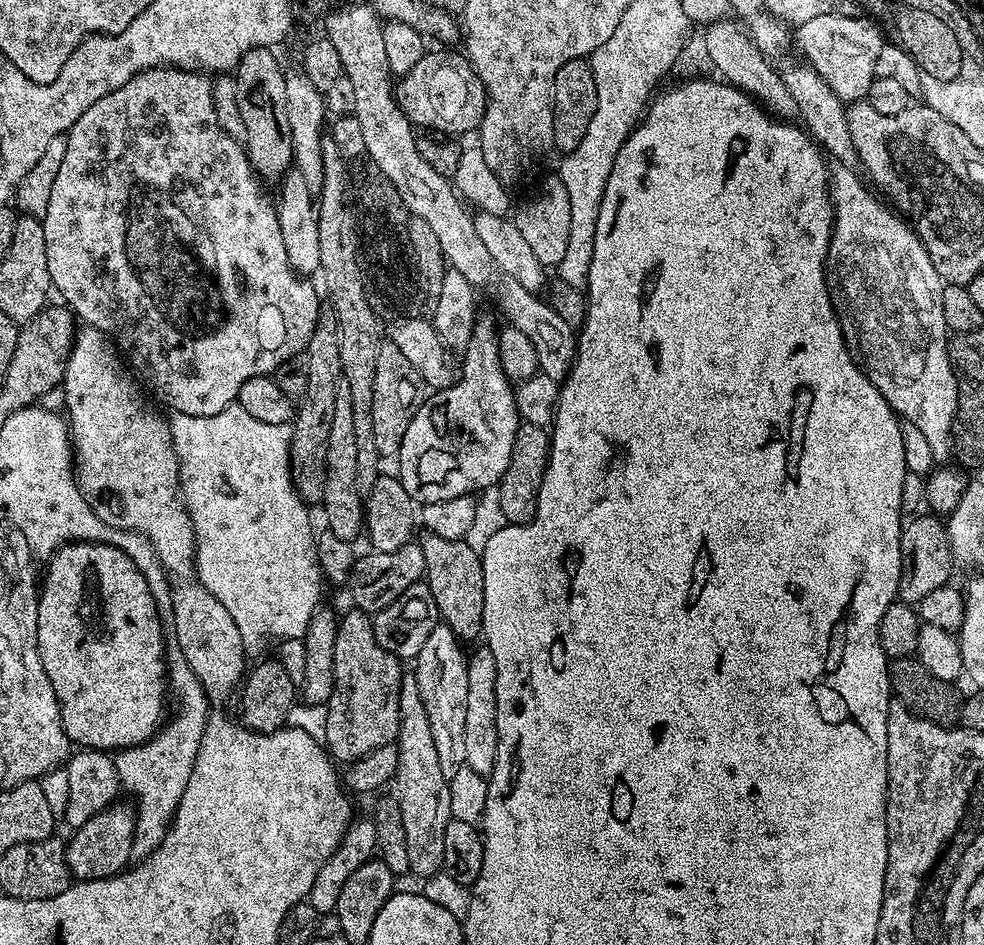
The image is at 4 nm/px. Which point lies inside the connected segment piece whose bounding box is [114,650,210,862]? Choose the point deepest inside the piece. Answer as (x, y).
(155, 773)

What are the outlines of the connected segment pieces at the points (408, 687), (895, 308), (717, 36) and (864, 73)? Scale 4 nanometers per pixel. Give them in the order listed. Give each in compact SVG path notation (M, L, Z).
M405 674L400 680L398 710L400 725L395 746L399 752L394 777L394 795L402 810L402 826L406 829L406 854L410 858L408 871L413 877L416 875L420 876L419 878L427 878L444 867L442 849L446 839L446 826L452 819L452 814L449 777L442 774L430 726L430 714L426 714L422 694L418 694L415 675Z
M837 162L830 168L828 194L832 197L833 222L826 268L828 293L848 350L862 365L866 378L870 378L884 395L901 421L922 430L937 461L944 462L954 452L952 427L956 424L956 411L960 405L958 382L948 357L950 330L946 326L946 314L942 314L946 282L938 270L934 270L934 262L920 237L883 199L876 200L877 193L856 174L856 168L847 168Z
M739 19L719 20L707 25L703 32L704 52L708 55L709 62L721 72L719 75L727 83L745 92L747 96L753 97L757 104L763 106L777 118L799 117L798 102L794 102L794 94L790 94L790 90L786 90L783 75L777 69L776 72L772 69L773 61L760 53L758 46L742 27Z
M818 14L818 18L810 18L810 22L794 28L795 51L804 55L801 57L824 79L826 86L845 102L867 97L876 79L875 62L885 43L886 36L880 25L863 15Z

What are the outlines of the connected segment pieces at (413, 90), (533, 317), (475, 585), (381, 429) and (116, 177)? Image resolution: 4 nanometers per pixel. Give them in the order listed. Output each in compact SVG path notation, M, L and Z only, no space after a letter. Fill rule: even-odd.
M440 49L425 54L415 66L399 79L395 89L401 110L411 123L419 129L442 132L444 136L460 136L463 132L475 133L484 120L488 96L484 92L478 74L473 70L467 55L460 56L456 50ZM454 134L454 135L450 135Z
M503 283L496 288L496 300L500 303L501 310L508 315L507 323L511 327L522 330L522 334L530 338L530 343L534 345L534 352L538 354L541 373L557 382L567 380L568 372L576 363L577 333L537 293L526 290L521 284Z
M430 531L418 540L424 555L424 574L430 594L437 603L439 619L450 626L450 630L461 641L468 642L479 637L484 622L484 561L467 539L451 540L438 538Z
M391 342L381 343L377 354L374 373L374 446L378 446L378 454L382 458L399 457L402 450L402 438L406 434L414 414L426 399L424 379L410 366L410 361Z
M161 66L140 72L126 86L98 98L66 133L66 159L50 189L50 206L43 216L46 234L46 266L50 266L52 287L65 305L90 328L103 332L126 357L135 375L173 413L213 416L239 397L242 382L255 376L275 373L276 367L291 356L299 356L308 347L318 326L322 304L314 289L298 275L286 258L282 230L278 226L276 204L264 197L261 181L252 170L247 151L237 137L222 130L212 97L213 81L199 72Z

